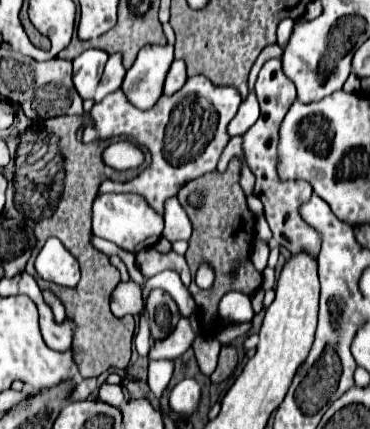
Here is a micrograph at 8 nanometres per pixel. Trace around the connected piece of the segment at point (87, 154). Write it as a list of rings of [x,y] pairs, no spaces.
[[[63,115],[57,117],[57,137],[59,137],[59,149],[65,157],[65,183],[61,191],[61,199],[47,219],[41,219],[39,225],[35,227],[35,235],[39,243],[45,243],[49,237],[61,239],[61,243],[75,255],[75,259],[81,265],[81,281],[75,288],[64,288],[55,283],[43,281],[35,273],[35,257],[29,259],[25,271],[31,273],[38,282],[41,289],[53,291],[65,305],[67,317],[75,321],[75,339],[73,339],[73,349],[75,349],[75,361],[77,361],[77,371],[81,377],[99,377],[107,369],[117,367],[125,369],[131,359],[131,339],[133,339],[133,317],[127,315],[123,319],[117,319],[109,311],[109,297],[111,291],[119,283],[119,271],[109,263],[109,257],[91,245],[91,201],[97,195],[97,187],[101,179],[105,179],[103,171],[103,149],[107,143],[81,143],[77,141],[75,133],[81,127],[81,123],[87,123],[87,117],[79,115]]]

